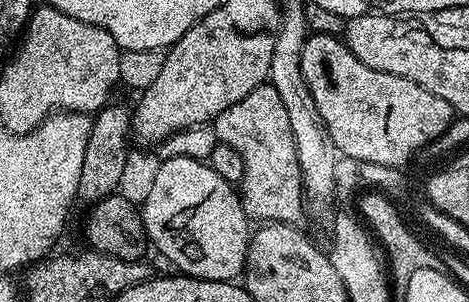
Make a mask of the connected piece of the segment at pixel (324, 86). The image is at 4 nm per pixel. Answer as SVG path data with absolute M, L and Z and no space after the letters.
M312 32L301 51L301 71L305 75L305 83L309 83L309 91L313 91L321 119L325 119L325 127L329 127L329 135L333 135L333 143L344 158L352 157L355 163L368 161L403 167L422 145L438 142L439 136L451 126L453 110L441 95L433 95L433 91L425 91L425 87L401 75L389 75L373 67L365 67L365 63L349 51L346 40L338 36Z

